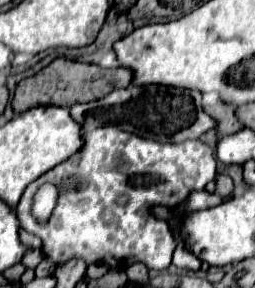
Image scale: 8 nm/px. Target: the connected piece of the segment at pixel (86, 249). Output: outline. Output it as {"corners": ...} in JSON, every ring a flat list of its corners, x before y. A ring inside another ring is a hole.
{"corners":[[101,126,95,130,87,130,81,134,81,138,83,138,83,146,77,154,69,156,65,162,47,170,43,176,39,176,33,184,25,188,21,202,17,206,17,216,21,226,27,232,41,238,43,256,53,260,55,266,65,264,71,258,81,258,87,264,101,262,111,270,125,270,135,262,143,262,151,270,165,270,171,264,171,256,173,256,173,234,165,220,157,220,153,218,153,214,149,214,149,208,153,204,163,204,173,208,181,204,191,190,203,190,205,184,215,178,217,160,213,150,201,140,189,140,181,144,161,144,147,138,137,138,135,134,129,134,115,126],[45,182,55,184,59,188,59,200,49,222,39,224,31,216,31,204,37,188]]}

